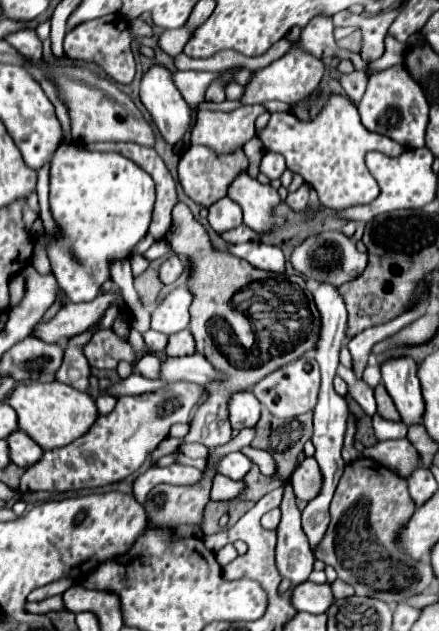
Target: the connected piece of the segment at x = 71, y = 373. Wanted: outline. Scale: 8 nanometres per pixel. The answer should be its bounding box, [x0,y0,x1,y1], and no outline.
[56,331,92,391]

